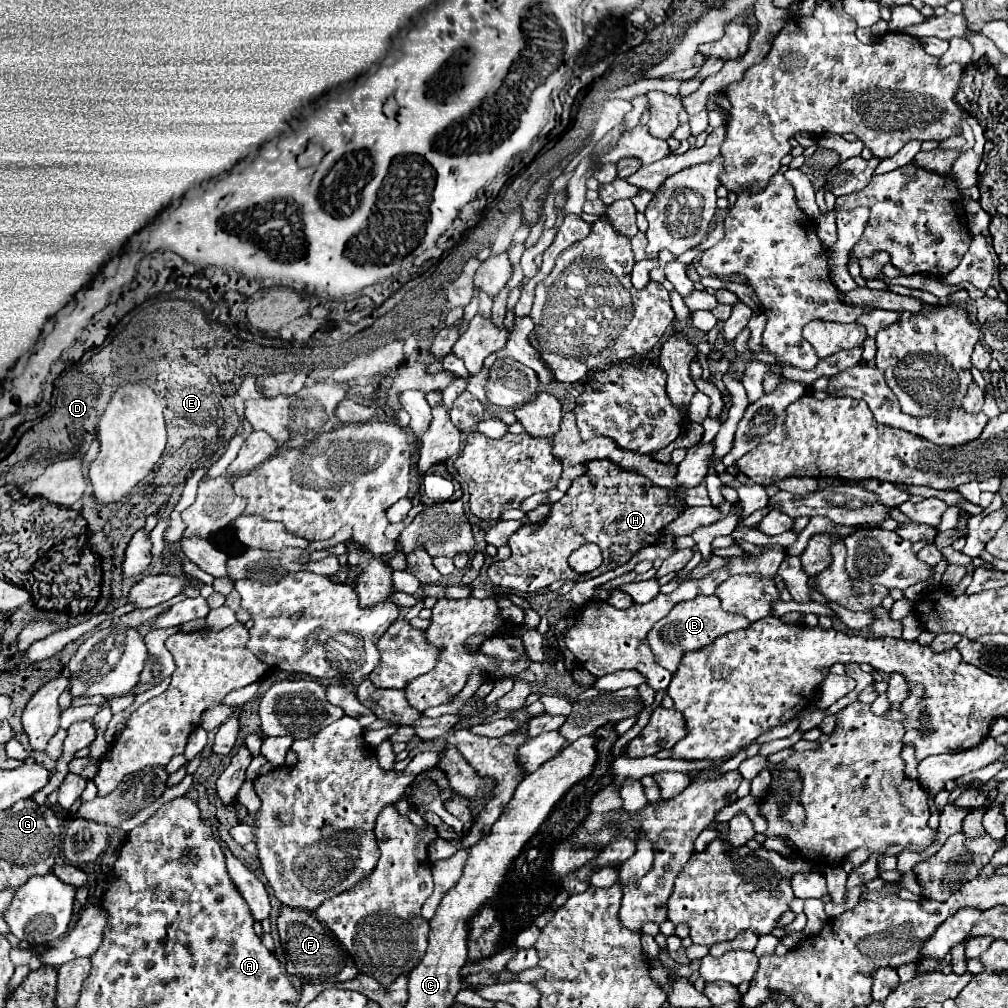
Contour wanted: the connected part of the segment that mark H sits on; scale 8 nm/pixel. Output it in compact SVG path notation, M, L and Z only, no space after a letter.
M593 460L589 472L583 478L573 480L567 494L551 506L551 514L545 522L525 522L523 530L517 530L509 538L511 556L489 566L489 582L533 594L555 580L579 580L567 560L571 552L587 540L599 544L603 552L603 564L589 574L590 578L599 576L629 562L641 548L657 544L661 530L681 512L683 510L671 510L671 506L667 506L667 488L647 482L641 474L619 470L611 462Z

